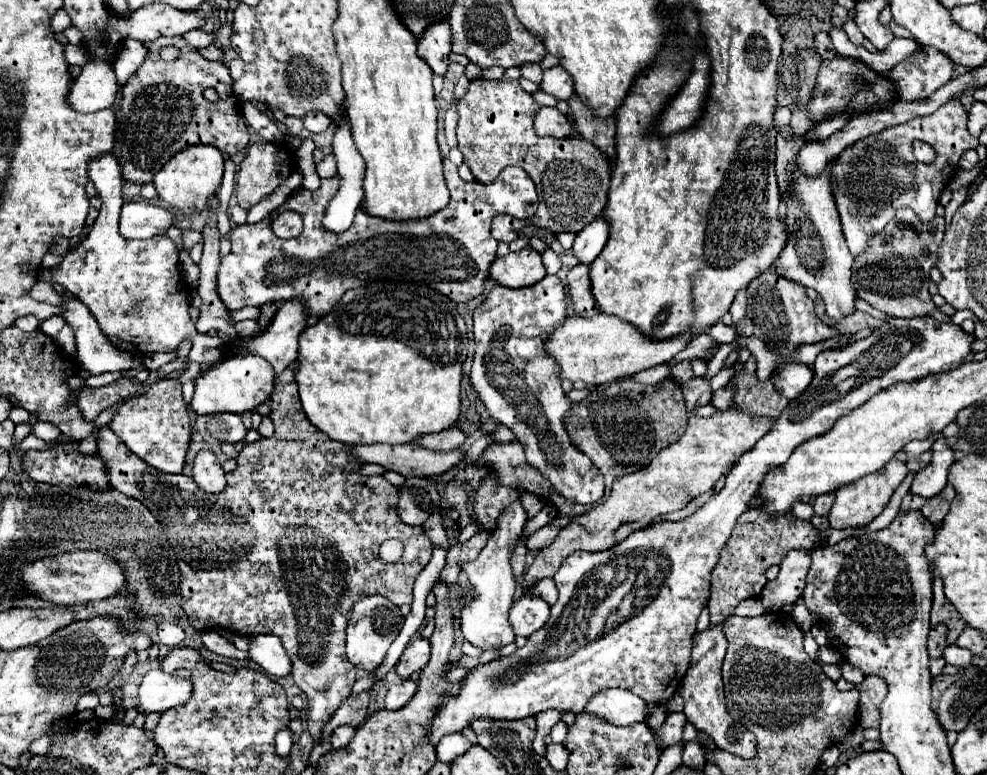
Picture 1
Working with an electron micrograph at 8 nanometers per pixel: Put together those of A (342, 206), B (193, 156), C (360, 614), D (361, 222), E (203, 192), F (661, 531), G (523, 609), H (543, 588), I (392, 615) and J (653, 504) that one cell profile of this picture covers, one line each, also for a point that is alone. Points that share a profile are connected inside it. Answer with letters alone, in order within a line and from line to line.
A
B E
C I
D
F
G
H
J

